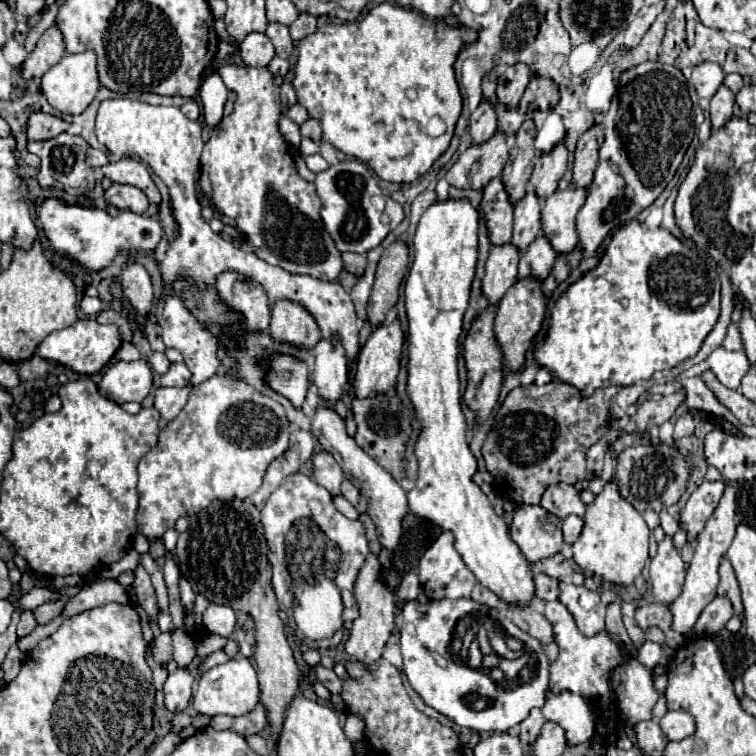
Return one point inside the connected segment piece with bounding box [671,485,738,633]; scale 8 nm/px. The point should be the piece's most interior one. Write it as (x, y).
(699, 589)

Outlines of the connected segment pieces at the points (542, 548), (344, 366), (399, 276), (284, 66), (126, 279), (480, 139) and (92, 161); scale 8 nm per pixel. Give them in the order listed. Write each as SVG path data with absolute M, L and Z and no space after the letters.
M539 505L517 507L509 531L511 539L517 543L531 565L553 557L563 547L561 519L549 515Z
M337 335L331 339L321 339L315 345L315 369L313 385L321 397L335 403L347 383L349 361L343 349L343 343Z
M395 241L383 251L375 273L375 285L367 305L367 321L371 323L373 329L383 325L387 313L395 307L399 299L401 281L407 273L407 263L409 255L405 243Z
M273 57L267 69L269 69L271 73L275 73L275 75L285 77L285 75L287 75L287 71L289 71L289 63L287 63L285 59L281 59L281 57Z
M135 261L127 263L127 267L121 271L121 283L131 307L137 311L137 315L145 317L153 305L153 283L147 269Z
M481 101L481 105L469 117L467 133L471 135L473 145L479 145L479 143L485 143L487 139L491 139L491 135L495 135L495 131L497 131L495 111L487 101Z
M89 147L89 149L87 149L87 163L89 163L91 167L101 167L101 165L107 163L107 157L105 157L105 153L101 153L99 149Z

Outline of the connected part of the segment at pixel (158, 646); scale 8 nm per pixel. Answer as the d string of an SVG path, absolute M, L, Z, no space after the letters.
M159 633L159 635L155 637L153 659L155 659L155 663L159 663L159 665L169 663L169 661L173 659L173 641L171 641L171 633Z

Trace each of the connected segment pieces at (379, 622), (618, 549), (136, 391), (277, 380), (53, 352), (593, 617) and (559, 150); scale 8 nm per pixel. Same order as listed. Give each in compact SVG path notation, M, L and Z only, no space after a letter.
M369 555L363 563L363 567L359 569L357 573L357 579L355 579L355 589L357 589L357 605L359 605L359 617L353 621L353 627L351 627L351 633L349 633L349 639L345 643L345 651L357 659L357 661L363 661L363 663L373 663L381 657L381 651L383 651L383 645L387 643L391 631L395 629L395 617L397 617L397 599L395 595L389 591L389 587L381 581L379 577L379 571L381 571L381 565L377 561L375 555Z
M609 481L603 491L595 495L595 501L587 505L583 519L585 527L573 543L575 563L593 575L599 575L603 581L631 585L649 559L649 527L643 515L621 497L617 483Z
M145 359L139 361L129 361L129 363L113 363L99 385L99 391L123 405L127 401L141 403L149 391L153 389L153 371Z
M275 355L269 365L271 365L271 371L267 375L269 387L285 395L295 407L301 407L309 387L307 365L299 363L289 355Z
M81 319L67 329L53 331L37 347L35 353L47 361L57 361L61 365L67 365L77 373L93 375L93 373L99 373L111 361L111 357L119 351L119 347L121 347L121 335L117 325L101 325L95 319Z
M559 583L559 601L573 615L579 631L587 637L605 629L605 609L597 609L599 591L589 591L585 585Z
M561 143L551 151L551 155L541 155L535 159L533 175L529 179L529 191L533 191L539 199L547 199L557 191L557 185L567 167L567 149Z

